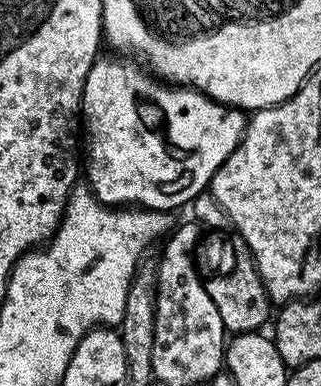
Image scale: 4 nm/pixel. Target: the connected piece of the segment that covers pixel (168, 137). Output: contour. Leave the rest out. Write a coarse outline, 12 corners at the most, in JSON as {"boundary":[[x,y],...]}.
{"boundary":[[102,55],[80,117],[89,189],[175,211],[247,114]]}

